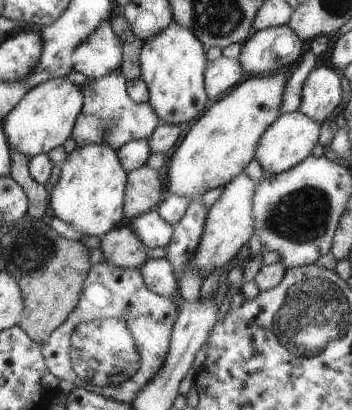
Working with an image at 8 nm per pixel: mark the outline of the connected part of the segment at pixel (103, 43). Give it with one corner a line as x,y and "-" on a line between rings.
110,21
100,24
100,28
96,28
88,40
84,40
72,54
71,70
80,72
88,78
88,80
96,80
102,76
106,76
112,70
118,70
122,66
122,41
113,31

